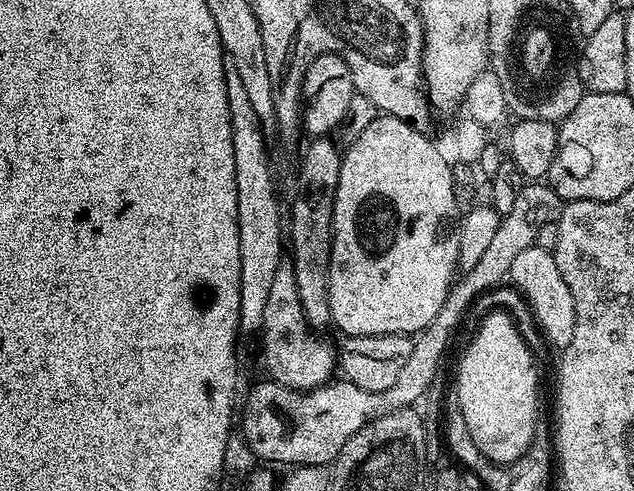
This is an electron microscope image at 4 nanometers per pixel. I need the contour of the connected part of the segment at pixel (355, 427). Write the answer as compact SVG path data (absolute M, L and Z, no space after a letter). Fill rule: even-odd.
M523 183L520 194L512 205L512 210L508 210L508 214L501 216L500 226L496 226L496 235L492 237L485 253L476 262L476 266L472 266L472 270L463 273L461 278L455 279L454 283L450 285L450 291L446 294L444 306L440 306L440 314L436 314L436 318L432 318L429 326L417 333L412 354L408 358L408 362L404 362L404 370L400 370L396 382L392 382L392 386L388 390L383 392L360 390L345 378L334 378L329 384L323 384L320 388L312 388L309 392L299 392L297 388L289 388L283 384L277 384L276 381L269 378L263 378L247 394L246 405L243 408L241 405L240 408L240 424L242 420L240 435L246 440L247 446L254 452L255 457L259 461L271 460L274 464L290 464L286 466L301 466L303 464L330 466L340 454L340 450L344 450L344 446L364 425L370 424L376 418L389 412L417 405L417 400L429 390L430 383L433 382L434 375L437 374L438 367L442 364L442 355L445 354L446 347L450 344L450 335L457 330L458 323L461 322L466 308L468 312L478 296L499 287L509 277L512 262L519 256L520 250L535 247L534 239L536 234L540 234L540 226L557 224L562 213L563 203L560 197L550 189L549 183Z

